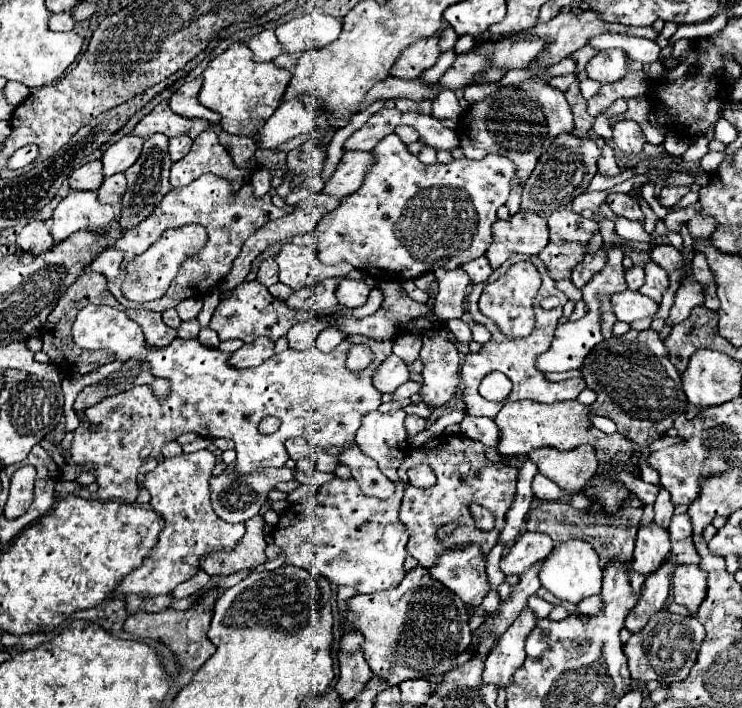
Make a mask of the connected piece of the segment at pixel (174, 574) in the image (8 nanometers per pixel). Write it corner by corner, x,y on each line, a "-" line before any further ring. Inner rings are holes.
207,450
195,451
194,453
183,453
179,457
173,457
173,459
165,459
163,463
159,463
151,473
147,473
145,477
145,487
149,489
151,493
151,507
153,511
157,511
163,519
165,519
165,529
163,533
159,535
159,543
149,551
147,559
143,561
143,565
139,569
135,569
133,573
129,573
121,585
117,587
119,593
137,593
137,595
149,595
149,597
155,597
155,595
165,595
165,593
171,593
179,583
187,581
199,567
199,557
205,555
205,553
211,553
215,549
231,549
235,547
235,543
243,537
245,533
245,524
237,523
231,524
223,519
219,519
215,513
213,513
213,507
211,507
211,499
209,499
209,479
212,476
212,470
216,465
215,455

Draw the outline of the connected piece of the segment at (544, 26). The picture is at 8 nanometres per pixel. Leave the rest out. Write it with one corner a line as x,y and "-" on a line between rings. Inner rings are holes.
587,9
587,11
581,11
579,15
575,13
559,13
555,19
551,19
549,23
537,23
533,29
525,31
527,37
531,35
537,35
541,39
547,41
547,49
545,53
541,53
537,57
537,61
531,65
531,71
533,73
543,73
549,65
555,65
559,63
561,59
569,57
573,51
581,49
583,45
587,45
587,41
595,35
601,35
601,33
607,33
607,31
619,31
619,33
627,33
627,35
637,35
637,37
647,37
647,39
657,39
659,33
653,29
653,27
631,27
631,25
619,25
619,23
607,23
599,17
599,13
593,13
593,9

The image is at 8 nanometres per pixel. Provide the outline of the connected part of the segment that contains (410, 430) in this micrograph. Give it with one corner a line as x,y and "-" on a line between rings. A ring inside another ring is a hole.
407,415
407,419
405,419
405,429
407,429
407,435
409,437
417,435
419,431
423,431
425,425
427,425
425,419
423,417
417,417
417,415

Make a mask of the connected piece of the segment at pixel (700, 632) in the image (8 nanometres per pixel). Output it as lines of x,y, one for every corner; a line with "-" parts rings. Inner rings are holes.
667,609
657,611
641,631
631,635
631,639
623,647
623,651
629,659
631,677
645,681
645,683
649,683
649,681
659,681
659,683
683,681
689,675
689,671
697,659
703,637
705,637
705,629
695,617
673,615

